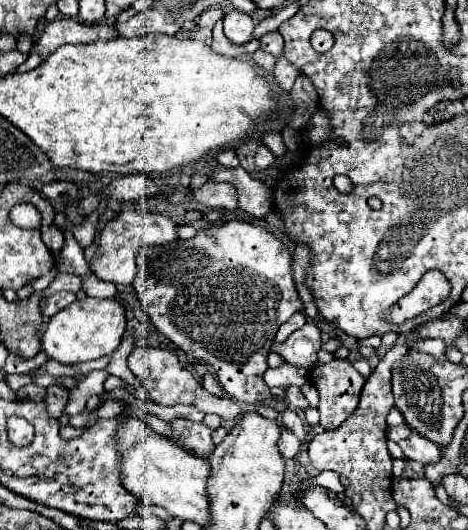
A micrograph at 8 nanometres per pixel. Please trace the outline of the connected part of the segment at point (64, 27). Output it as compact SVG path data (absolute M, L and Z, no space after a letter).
M56 19L56 21L48 23L44 27L42 35L34 41L32 51L30 51L28 59L18 67L18 73L24 73L24 71L38 67L60 45L66 45L66 43L86 45L86 43L94 43L98 39L114 39L114 37L118 37L118 33L114 27L108 27L108 25L88 27L88 25L74 21L74 19Z

